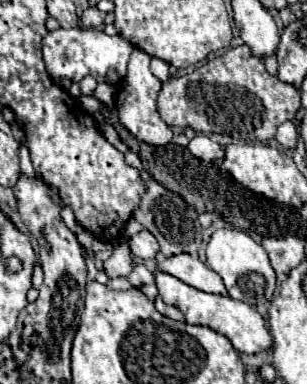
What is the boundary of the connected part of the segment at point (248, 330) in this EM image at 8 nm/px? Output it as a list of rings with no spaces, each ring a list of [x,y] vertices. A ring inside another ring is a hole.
[[[157,271],[155,281],[157,281],[157,289],[159,289],[159,295],[163,297],[163,301],[177,307],[185,315],[185,323],[203,325],[203,327],[217,331],[219,335],[223,335],[231,341],[231,345],[237,353],[255,355],[255,353],[263,353],[263,351],[273,349],[273,335],[265,327],[265,319],[259,315],[259,311],[255,307],[241,303],[241,301],[235,301],[227,295],[213,295],[213,293],[199,291],[199,289],[189,287],[187,283],[179,281],[177,277],[161,273],[161,271]]]

